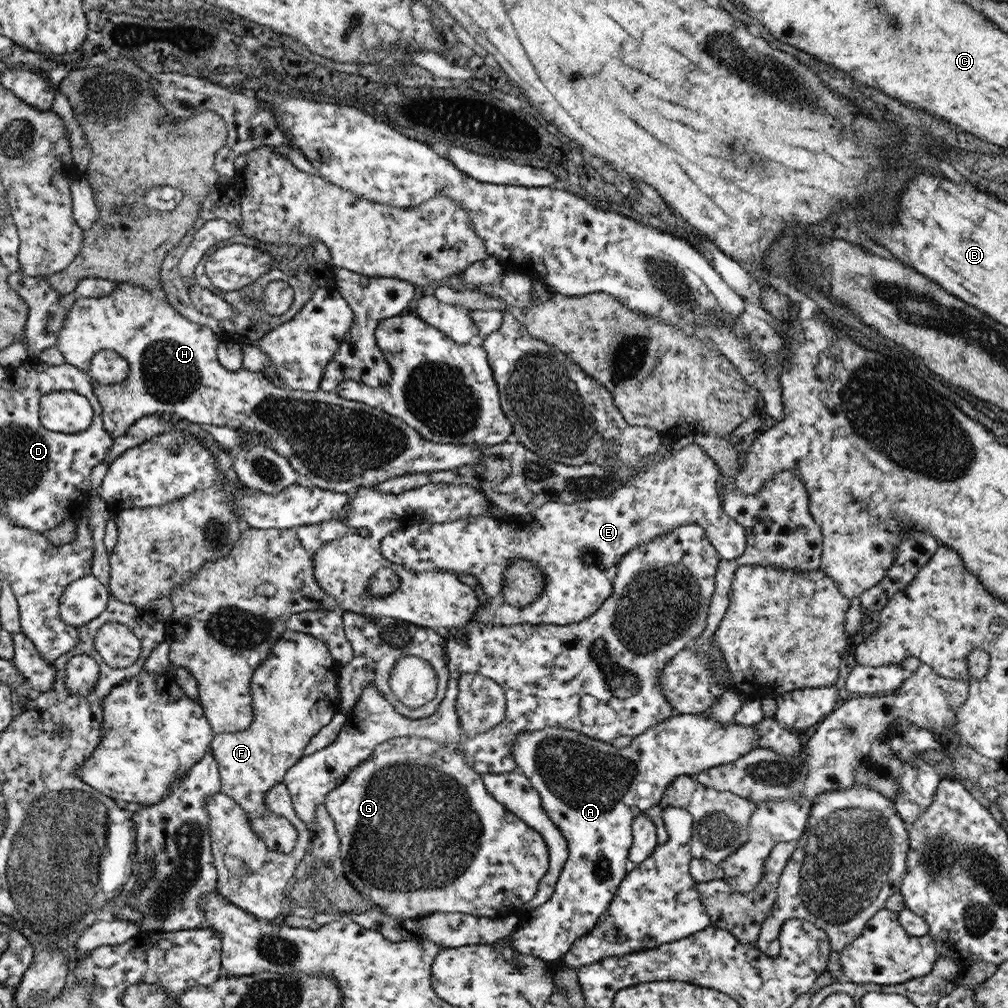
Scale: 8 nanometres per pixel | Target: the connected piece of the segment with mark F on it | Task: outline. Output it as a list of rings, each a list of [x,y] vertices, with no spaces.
[[[285,630],[281,640],[275,645],[267,660],[260,664],[251,679],[251,696],[254,705],[254,719],[250,727],[238,732],[215,734],[210,748],[218,761],[219,776],[222,778],[220,793],[229,796],[236,804],[246,810],[250,824],[258,838],[268,850],[278,853],[290,853],[297,846],[299,832],[295,823],[266,807],[266,796],[272,787],[283,782],[287,771],[303,758],[308,742],[338,715],[342,708],[340,696],[340,670],[343,665],[335,662],[331,651],[318,638],[306,632]]]

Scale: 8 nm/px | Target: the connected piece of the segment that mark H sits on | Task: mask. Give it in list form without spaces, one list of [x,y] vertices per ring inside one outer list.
[[[120,282],[116,286],[116,290],[108,296],[102,297],[77,297],[72,307],[69,309],[60,331],[58,331],[58,341],[56,341],[55,347],[63,354],[65,362],[67,364],[76,365],[77,368],[87,372],[87,367],[95,358],[95,354],[98,351],[116,351],[120,356],[124,357],[124,360],[128,361],[130,366],[130,372],[127,375],[127,379],[118,384],[110,385],[96,385],[96,396],[99,398],[101,405],[103,406],[103,420],[106,424],[106,428],[111,436],[117,438],[123,436],[128,428],[131,427],[137,420],[140,420],[142,416],[150,416],[154,412],[168,412],[168,414],[178,414],[180,418],[186,418],[190,422],[197,423],[199,425],[213,425],[230,428],[231,430],[243,431],[246,433],[254,434],[259,442],[271,449],[274,449],[277,453],[287,457],[290,461],[292,468],[296,469],[296,472],[300,474],[304,482],[311,486],[318,487],[330,492],[338,492],[340,494],[357,490],[359,487],[370,487],[378,485],[388,479],[401,477],[412,473],[430,473],[436,471],[445,471],[448,469],[460,467],[462,465],[476,465],[476,461],[480,461],[482,457],[482,450],[480,446],[476,445],[452,445],[452,444],[437,444],[425,440],[414,428],[408,427],[405,422],[389,415],[386,412],[382,412],[369,406],[368,404],[362,404],[354,400],[345,400],[344,397],[339,396],[336,391],[325,392],[324,390],[318,390],[313,392],[303,392],[291,390],[290,388],[277,387],[272,381],[264,378],[258,372],[251,372],[250,369],[236,369],[235,372],[226,368],[219,360],[218,350],[219,344],[222,342],[222,335],[218,335],[210,329],[208,326],[200,325],[190,321],[181,315],[170,304],[162,302],[156,297],[150,294],[150,291],[140,288],[140,286],[132,285],[128,282]]]

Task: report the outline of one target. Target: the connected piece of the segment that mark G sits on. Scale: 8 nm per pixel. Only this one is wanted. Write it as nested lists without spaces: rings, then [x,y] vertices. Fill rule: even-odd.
[[[396,736],[376,746],[371,758],[360,763],[351,774],[346,776],[343,784],[327,795],[323,804],[334,822],[339,836],[339,869],[345,878],[360,894],[368,896],[373,904],[383,913],[399,921],[416,920],[427,915],[443,913],[461,913],[474,917],[504,919],[516,915],[527,902],[530,902],[539,883],[548,873],[550,867],[549,847],[542,834],[528,826],[526,822],[512,814],[498,800],[494,799],[484,786],[481,774],[468,766],[460,748],[448,742],[438,742],[418,736]]]

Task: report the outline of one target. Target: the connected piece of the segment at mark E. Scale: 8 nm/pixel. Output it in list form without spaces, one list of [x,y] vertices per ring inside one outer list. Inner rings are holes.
[[[688,444],[680,451],[650,461],[644,471],[636,473],[632,479],[605,498],[584,500],[576,504],[558,502],[546,503],[528,515],[508,515],[502,518],[480,516],[480,518],[460,518],[444,524],[415,523],[406,530],[394,530],[386,535],[380,544],[382,556],[390,562],[402,565],[406,569],[416,572],[428,572],[432,569],[444,571],[465,572],[478,578],[479,584],[486,592],[488,607],[478,607],[474,613],[473,622],[483,626],[488,624],[556,624],[560,626],[572,625],[590,618],[604,600],[608,600],[614,592],[614,578],[618,562],[624,558],[626,552],[638,548],[640,544],[648,544],[662,534],[686,526],[698,524],[704,528],[706,538],[716,548],[721,560],[734,560],[746,548],[746,533],[742,524],[729,518],[722,509],[718,496],[718,482],[720,469],[716,461],[698,444]],[[514,559],[528,559],[534,561],[546,577],[546,588],[538,596],[536,602],[524,608],[516,608],[504,602],[502,583],[504,583],[504,569]]]

